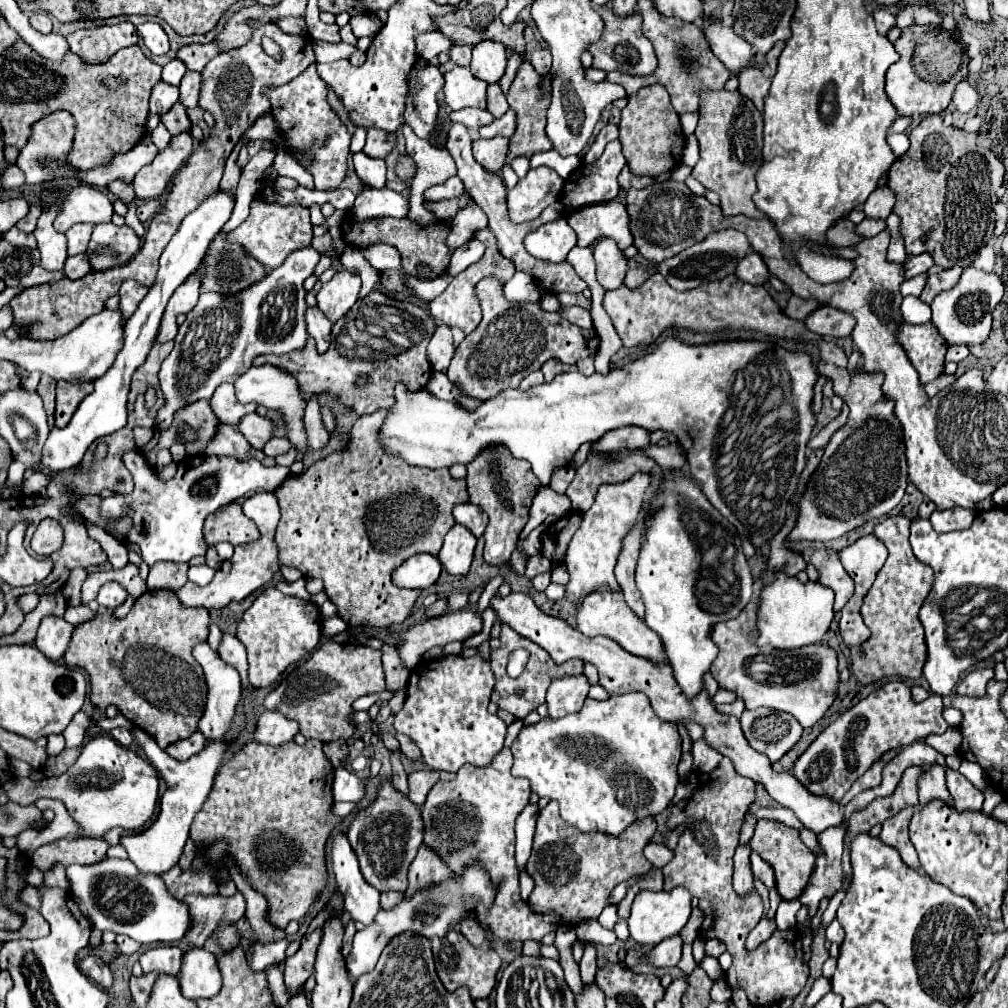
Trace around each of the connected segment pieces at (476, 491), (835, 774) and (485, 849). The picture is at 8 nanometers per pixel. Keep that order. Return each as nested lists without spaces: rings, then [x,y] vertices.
[[[486,446],[470,464],[468,464],[468,494],[470,502],[478,504],[488,514],[488,526],[484,532],[484,560],[490,564],[506,564],[516,540],[530,518],[530,506],[540,490],[540,480],[532,472],[526,460],[516,460],[504,446]]]
[[[888,682],[868,698],[860,700],[854,708],[838,716],[818,736],[796,760],[794,776],[808,792],[840,802],[840,798],[850,790],[852,782],[860,778],[884,752],[924,740],[930,734],[944,734],[948,724],[942,718],[942,710],[942,696],[930,694],[924,702],[916,704],[912,702],[910,688],[906,684]]]
[[[504,748],[504,750],[500,750],[500,754],[496,756],[496,762],[492,762],[492,766],[488,766],[488,768],[476,768],[476,766],[462,766],[460,770],[458,770],[458,776],[454,778],[454,780],[450,780],[450,782],[436,782],[436,786],[430,790],[430,794],[428,794],[428,798],[426,798],[426,802],[424,802],[424,806],[422,806],[422,820],[424,820],[424,846],[428,846],[430,850],[436,850],[436,854],[440,854],[440,858],[446,862],[446,866],[454,872],[454,874],[464,874],[464,870],[466,870],[466,866],[468,866],[468,862],[478,862],[478,864],[482,864],[482,868],[490,874],[490,880],[494,882],[494,888],[496,888],[496,900],[492,902],[492,906],[490,908],[486,908],[482,902],[480,902],[480,906],[476,908],[476,916],[478,916],[478,920],[480,920],[480,924],[484,926],[484,928],[490,928],[492,930],[492,934],[494,934],[494,938],[502,938],[502,940],[510,940],[510,942],[516,942],[516,940],[520,940],[520,942],[524,942],[524,940],[530,940],[530,938],[534,938],[534,940],[542,940],[542,936],[544,934],[548,934],[548,932],[552,932],[552,930],[556,930],[561,925],[560,916],[555,912],[547,912],[546,914],[540,914],[534,912],[522,898],[520,898],[520,886],[518,886],[518,868],[516,868],[516,858],[514,858],[514,820],[516,820],[516,816],[524,810],[524,806],[528,804],[528,798],[530,798],[530,786],[528,786],[528,780],[516,780],[516,778],[512,778],[512,774],[510,774],[510,770],[512,770],[512,764],[514,764],[514,758],[512,758],[512,752],[510,752],[510,748]]]

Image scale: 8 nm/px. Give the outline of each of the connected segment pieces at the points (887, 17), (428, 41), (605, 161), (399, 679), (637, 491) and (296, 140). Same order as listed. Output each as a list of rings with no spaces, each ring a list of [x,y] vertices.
[[[876,10],[874,14],[874,20],[876,20],[876,28],[882,36],[886,36],[894,26],[896,26],[896,18],[888,12],[888,10]]]
[[[442,32],[422,34],[422,36],[416,40],[416,44],[418,44],[418,54],[420,54],[422,58],[428,58],[428,60],[436,58],[440,52],[450,52],[448,48],[456,46],[456,42],[454,42],[452,38],[448,38],[448,36],[444,36]]]
[[[614,140],[606,146],[598,162],[594,162],[592,166],[582,166],[570,174],[560,194],[564,210],[572,212],[580,206],[614,200],[620,192],[618,174],[624,166],[626,158],[622,154],[620,142]]]
[[[385,644],[381,652],[386,689],[392,691],[406,690],[411,671],[403,666],[396,646]]]
[[[636,474],[622,484],[604,484],[600,486],[592,508],[584,512],[582,526],[570,540],[566,552],[566,568],[570,572],[570,582],[566,584],[566,600],[570,600],[574,606],[578,606],[588,594],[598,590],[610,590],[616,594],[622,592],[614,576],[614,566],[618,564],[618,556],[622,552],[622,544],[628,530],[632,530],[632,526],[636,524],[648,484],[648,474]]]
[[[316,62],[310,64],[302,74],[292,78],[292,82],[264,90],[272,102],[272,114],[280,124],[280,136],[286,146],[304,146],[304,150],[318,150],[316,162],[304,166],[314,176],[316,190],[332,192],[346,178],[348,158],[350,158],[350,134],[340,118],[332,112],[326,100],[326,82],[316,72]]]

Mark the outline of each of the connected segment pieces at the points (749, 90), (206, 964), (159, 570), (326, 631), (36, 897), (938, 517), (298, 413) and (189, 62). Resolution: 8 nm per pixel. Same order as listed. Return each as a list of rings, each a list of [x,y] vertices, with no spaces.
[[[754,66],[742,70],[738,80],[740,80],[740,92],[748,96],[760,110],[764,110],[764,98],[768,96],[770,80],[764,78],[764,74]]]
[[[206,948],[184,952],[178,982],[182,994],[190,1000],[216,996],[222,988],[222,974],[216,956]]]
[[[158,562],[150,568],[148,588],[168,588],[172,592],[180,590],[188,582],[188,564],[178,562]]]
[[[338,615],[332,616],[321,623],[321,634],[324,638],[332,638],[332,636],[344,632],[344,630],[346,630],[346,626]]]
[[[26,886],[26,888],[24,888],[21,892],[20,900],[23,904],[26,904],[35,909],[39,909],[40,902],[42,902],[42,896],[40,896],[38,888]]]
[[[934,510],[930,516],[930,522],[936,532],[952,532],[952,530],[964,530],[970,528],[976,518],[976,510]]]
[[[252,366],[248,372],[244,372],[236,382],[236,398],[240,402],[256,402],[256,404],[262,404],[266,408],[272,408],[272,410],[280,410],[284,416],[286,416],[286,422],[288,422],[288,440],[292,442],[292,446],[298,450],[298,460],[302,460],[302,452],[306,448],[306,432],[304,432],[304,406],[306,406],[306,400],[304,396],[300,394],[298,386],[296,386],[296,380],[286,374],[284,370],[276,368],[276,366]]]
[[[210,42],[210,44],[188,44],[188,46],[182,46],[178,50],[176,58],[182,60],[188,70],[204,70],[206,64],[216,54],[222,54],[222,52],[226,52],[226,50],[220,48],[216,42]]]

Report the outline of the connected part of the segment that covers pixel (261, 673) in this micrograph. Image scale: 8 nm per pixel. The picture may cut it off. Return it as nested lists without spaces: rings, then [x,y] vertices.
[[[274,586],[266,588],[256,602],[242,614],[238,624],[238,640],[248,652],[248,678],[256,688],[278,682],[288,666],[302,662],[320,644],[320,610],[314,602],[286,596]]]

